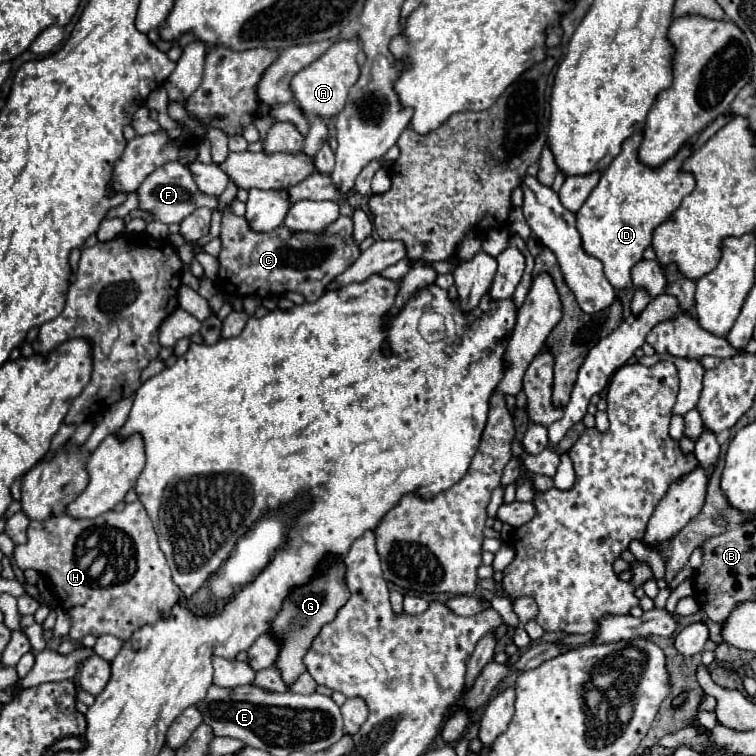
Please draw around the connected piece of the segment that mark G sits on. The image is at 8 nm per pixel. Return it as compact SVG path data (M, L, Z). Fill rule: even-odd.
M326 554L324 560L318 564L312 580L306 582L304 586L296 586L290 590L290 594L282 602L280 612L268 626L268 634L272 634L280 644L280 652L274 662L274 668L280 670L280 676L288 688L298 680L300 674L306 672L304 656L308 654L308 650L310 650L314 638L320 634L322 626L332 622L336 618L338 610L350 598L350 590L346 586L344 574L346 574L344 560L340 560L334 554Z

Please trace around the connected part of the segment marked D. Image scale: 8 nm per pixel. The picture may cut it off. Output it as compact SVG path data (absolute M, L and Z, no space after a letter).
M634 134L630 138L626 138L622 142L622 150L620 154L612 160L612 164L600 174L600 182L596 184L596 188L592 190L592 194L588 196L588 200L582 204L582 208L576 212L576 228L582 236L582 248L588 256L598 258L604 264L604 272L608 282L616 288L616 290L626 290L632 288L632 276L630 270L634 264L638 264L642 260L642 252L650 246L652 242L652 232L658 224L662 224L682 202L684 196L688 196L694 190L694 178L692 174L682 170L682 162L690 156L690 146L684 146L678 152L678 158L674 158L674 162L666 162L666 166L662 166L662 170L646 170L646 166L642 166L638 162L638 146L642 142L642 134Z

